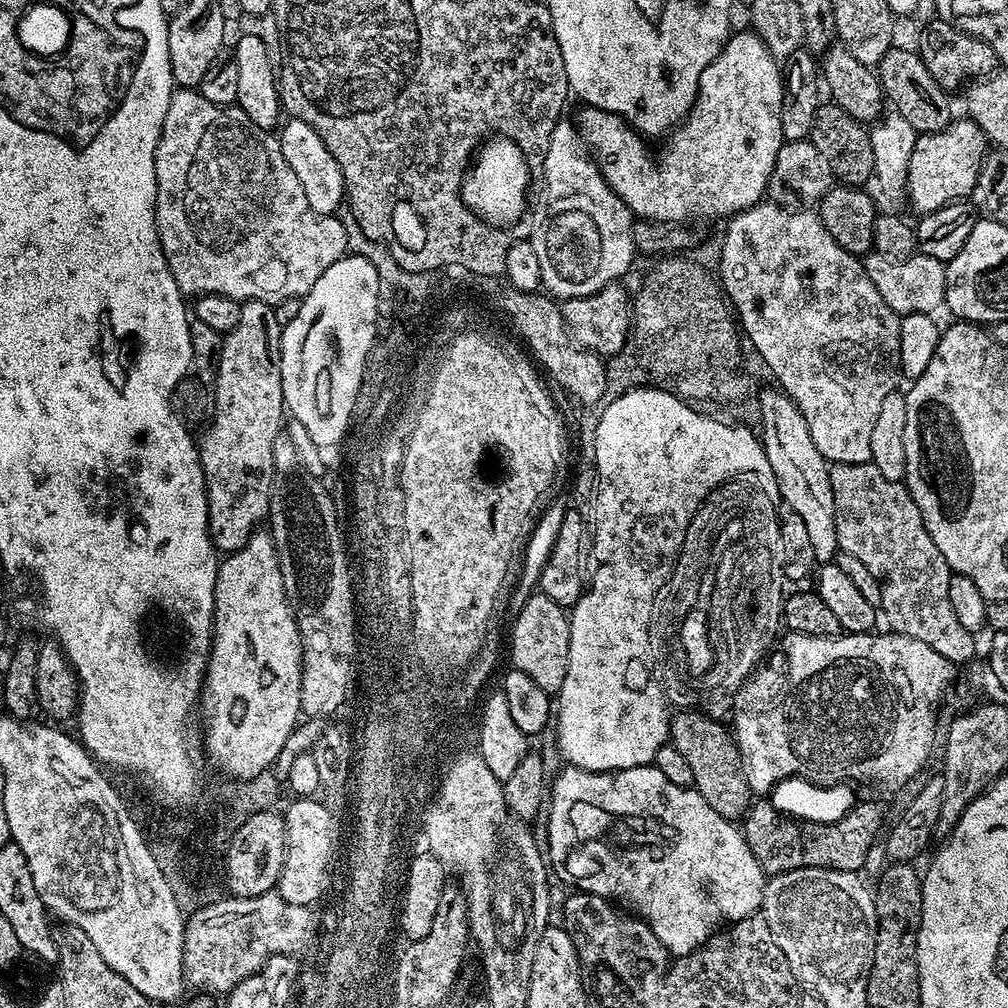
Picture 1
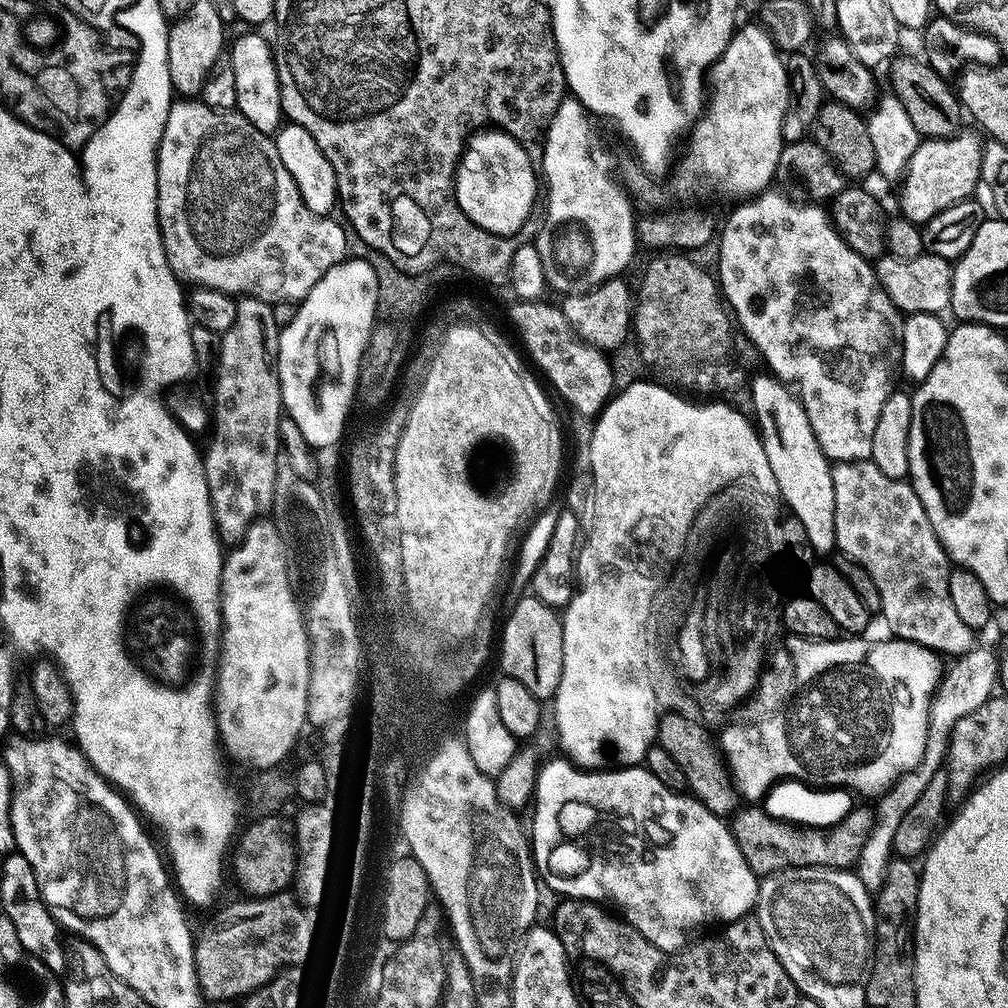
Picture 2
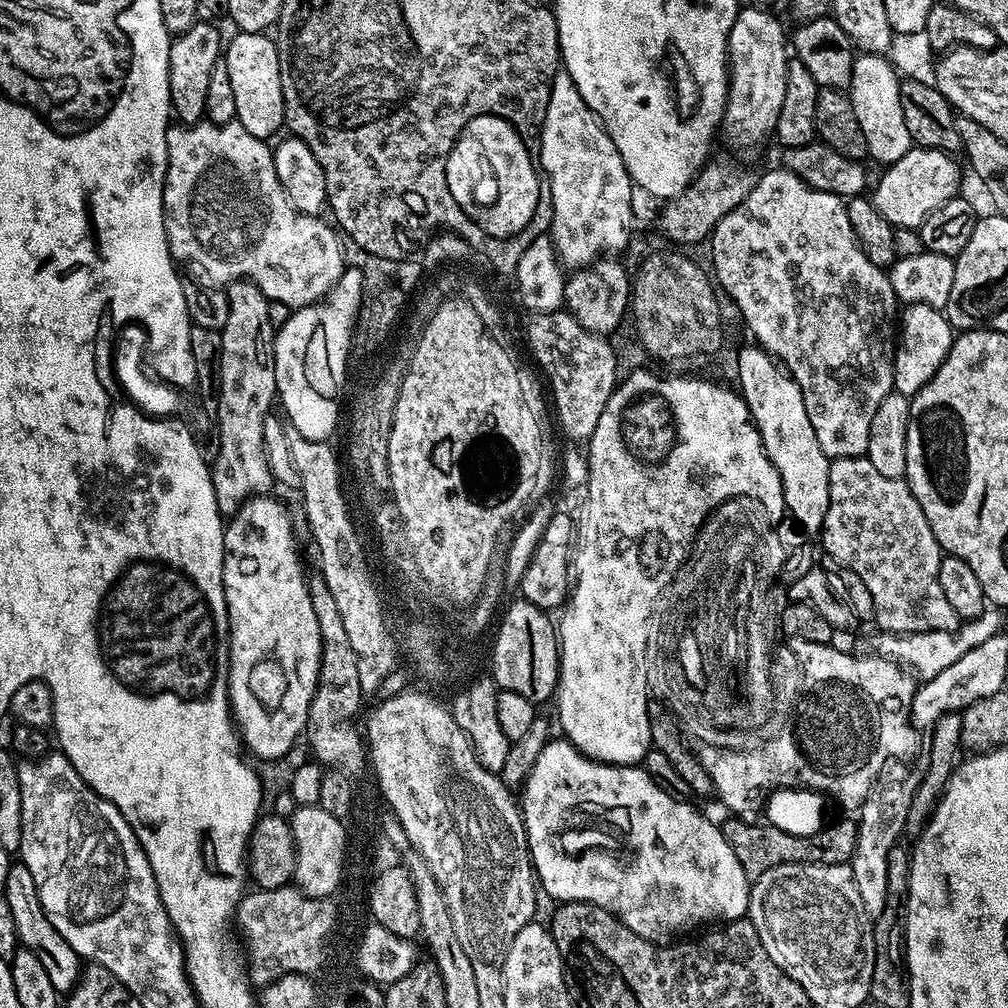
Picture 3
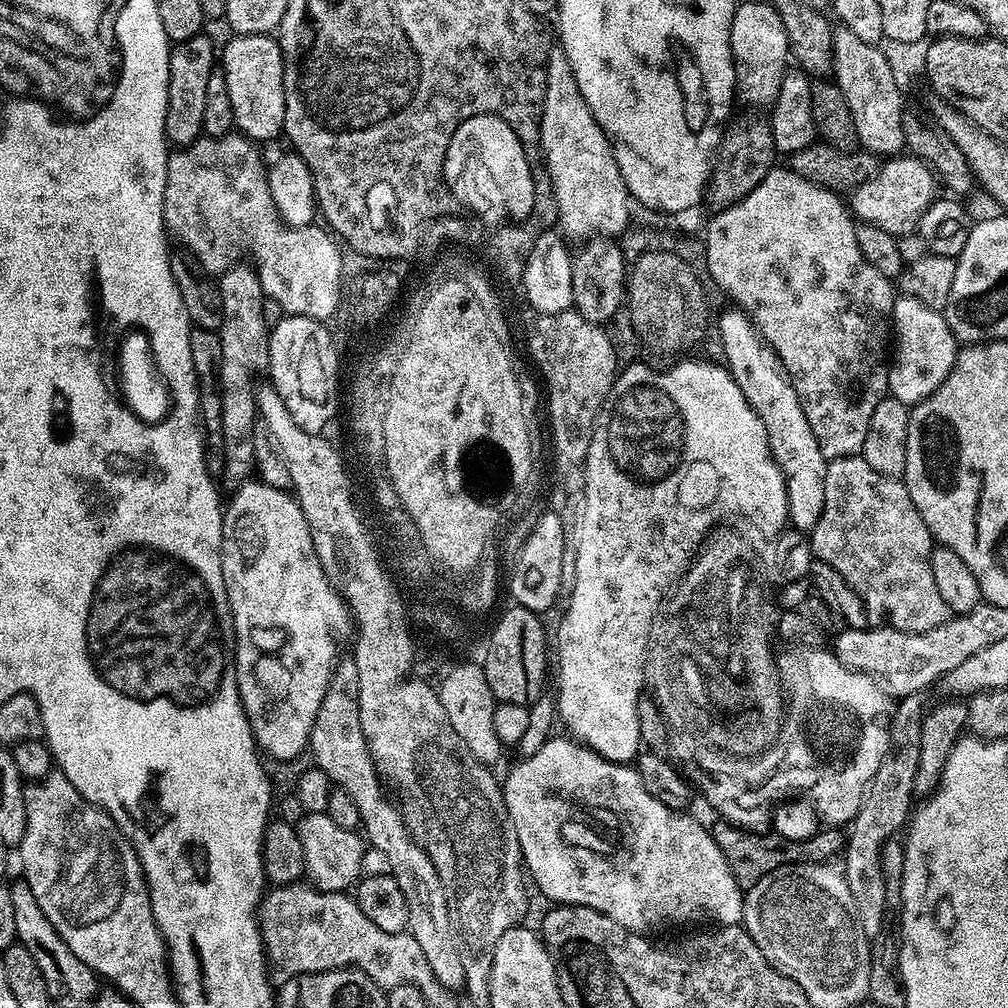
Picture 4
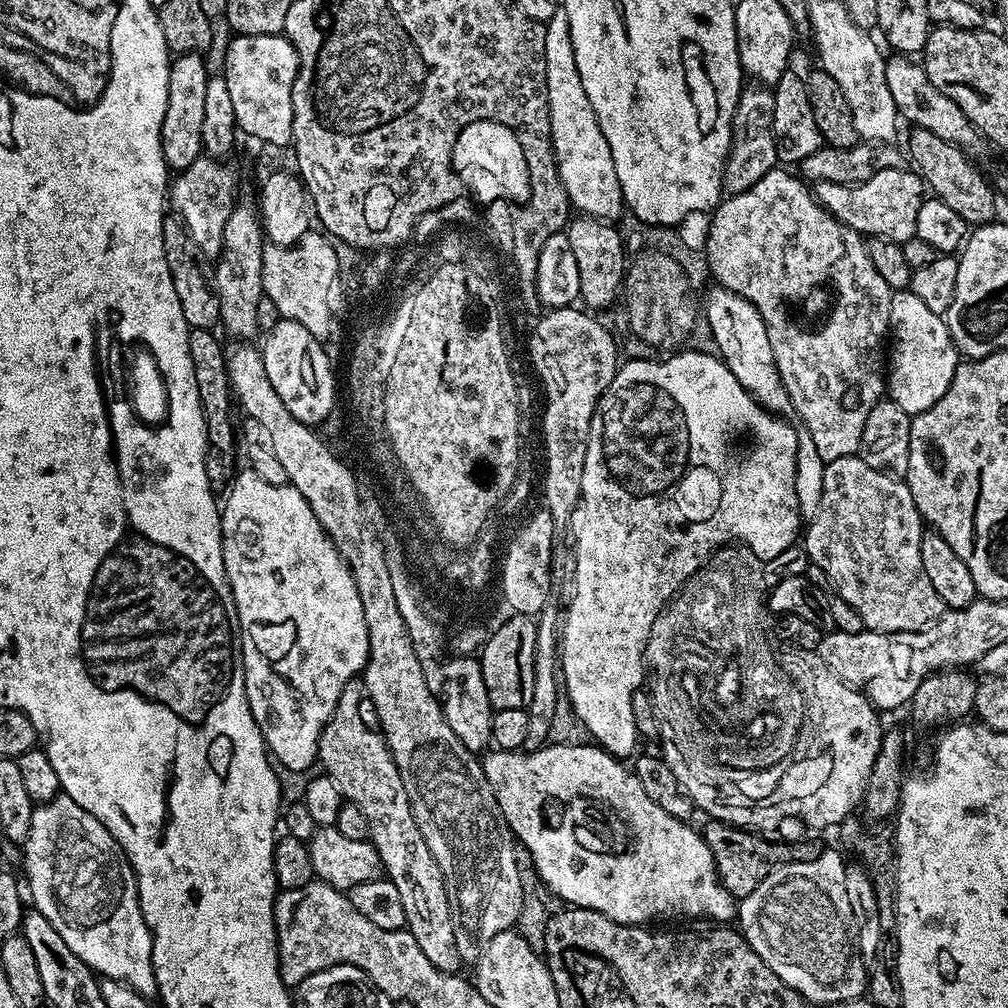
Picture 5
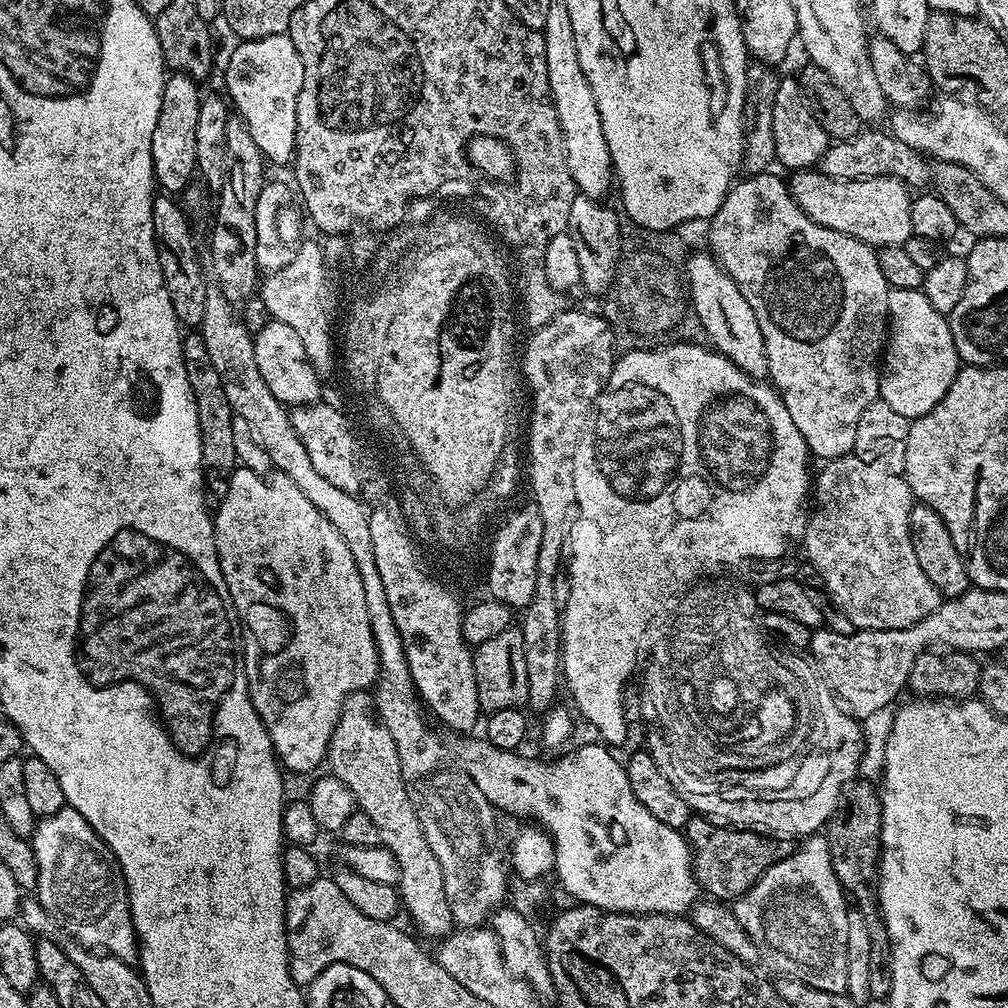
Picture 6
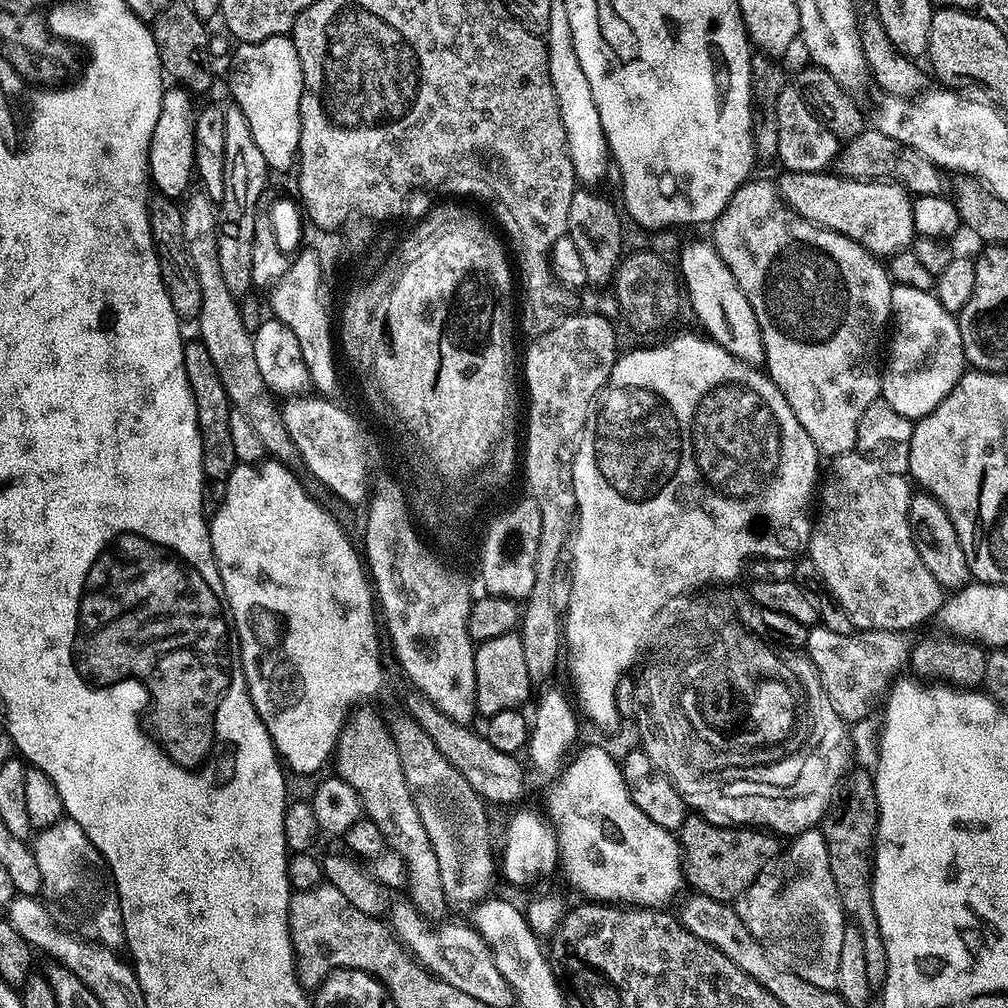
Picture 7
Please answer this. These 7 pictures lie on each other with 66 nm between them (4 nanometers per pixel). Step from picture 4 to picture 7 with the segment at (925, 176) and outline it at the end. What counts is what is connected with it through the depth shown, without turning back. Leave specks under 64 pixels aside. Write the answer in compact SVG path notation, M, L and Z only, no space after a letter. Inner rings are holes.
M781 171L778 196L791 211L820 228L829 228L859 244L876 258L891 258L913 243L912 203L909 193L896 184L850 180L823 172Z

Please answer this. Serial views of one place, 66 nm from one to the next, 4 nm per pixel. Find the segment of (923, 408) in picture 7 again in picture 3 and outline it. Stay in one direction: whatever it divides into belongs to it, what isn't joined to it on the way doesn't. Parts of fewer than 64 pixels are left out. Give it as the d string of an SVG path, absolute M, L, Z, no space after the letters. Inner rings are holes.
M926 304L907 305L898 320L893 389L909 398L915 396L918 390L922 390L922 386L930 382L930 378L934 378L934 374L938 374L938 366L942 366L953 339L954 329L941 309Z

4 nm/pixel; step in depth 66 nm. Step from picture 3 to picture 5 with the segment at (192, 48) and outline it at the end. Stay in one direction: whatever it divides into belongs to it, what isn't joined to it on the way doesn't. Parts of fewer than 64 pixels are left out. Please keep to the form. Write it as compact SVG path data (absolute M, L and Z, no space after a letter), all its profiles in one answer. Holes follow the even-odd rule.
M187 52L176 56L168 65L168 93L166 94L166 118L162 118L162 154L169 169L179 170L190 166L203 153L202 121L206 82L210 69L204 65L205 57L199 52Z

